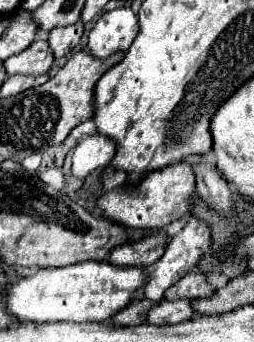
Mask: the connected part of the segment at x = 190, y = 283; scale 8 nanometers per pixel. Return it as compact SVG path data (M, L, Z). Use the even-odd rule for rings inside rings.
M189 273L185 275L179 283L175 283L173 287L169 287L165 291L165 299L201 299L201 297L209 297L213 295L215 289L207 283L203 273Z

